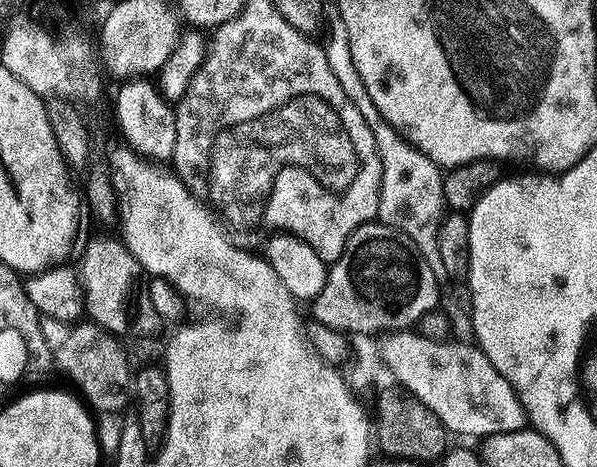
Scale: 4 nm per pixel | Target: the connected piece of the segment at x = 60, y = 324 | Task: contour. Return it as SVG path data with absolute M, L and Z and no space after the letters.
M42 317L43 339L51 351L54 366L58 370L61 368L77 384L76 392L94 410L117 413L128 405L130 408L135 393L135 369L129 366L129 353L121 346L124 345L122 338L113 336L100 325L81 324Z

